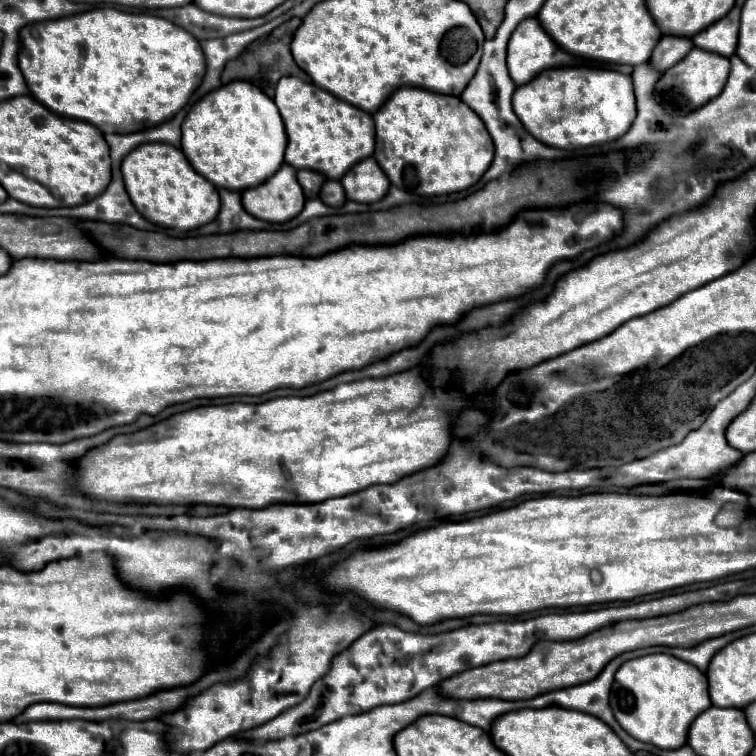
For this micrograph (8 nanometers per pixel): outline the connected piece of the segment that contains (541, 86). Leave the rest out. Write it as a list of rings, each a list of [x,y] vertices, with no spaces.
[[[592,67],[546,69],[514,91],[512,105],[514,113],[538,141],[566,151],[614,141],[630,129],[636,117],[632,77]]]

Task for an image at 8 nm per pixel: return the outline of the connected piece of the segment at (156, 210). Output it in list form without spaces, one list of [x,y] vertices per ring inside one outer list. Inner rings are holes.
[[[144,143],[130,151],[122,161],[126,191],[136,209],[152,223],[168,229],[196,229],[216,219],[220,211],[218,189],[198,175],[184,153],[168,143]]]

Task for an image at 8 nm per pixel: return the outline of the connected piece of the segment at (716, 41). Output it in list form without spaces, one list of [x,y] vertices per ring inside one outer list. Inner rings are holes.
[[[734,7],[720,21],[710,25],[692,37],[694,45],[724,57],[732,57],[738,43],[738,25],[740,25],[740,7]]]

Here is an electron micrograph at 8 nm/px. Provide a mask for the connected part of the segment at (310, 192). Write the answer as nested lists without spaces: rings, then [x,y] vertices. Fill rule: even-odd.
[[[298,171],[298,181],[304,189],[304,195],[310,197],[318,197],[322,183],[326,181],[324,175],[316,175],[316,171]]]

